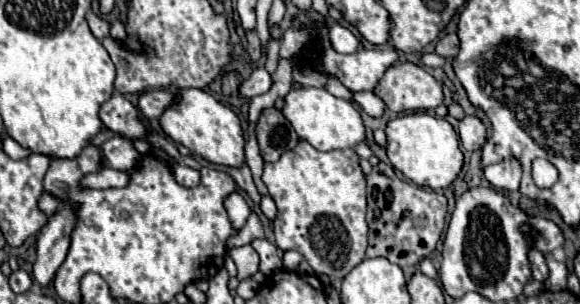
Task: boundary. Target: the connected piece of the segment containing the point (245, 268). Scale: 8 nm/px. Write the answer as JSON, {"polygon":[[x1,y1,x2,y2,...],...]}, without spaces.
{"polygon":[[241,246,241,248,233,248,233,250,229,250,229,254,231,254,231,258,235,260,235,264,237,264,237,278,239,280,243,280,243,278,249,278,249,276,253,276,255,272,257,272,257,268,259,268,259,254,253,250,253,246]]}

